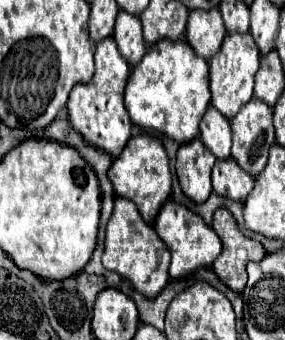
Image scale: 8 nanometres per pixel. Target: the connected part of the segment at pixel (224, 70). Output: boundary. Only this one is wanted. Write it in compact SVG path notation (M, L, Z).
M227 34L221 50L209 60L209 80L211 80L211 104L225 116L233 118L241 106L253 98L253 78L259 68L259 50L251 34Z

